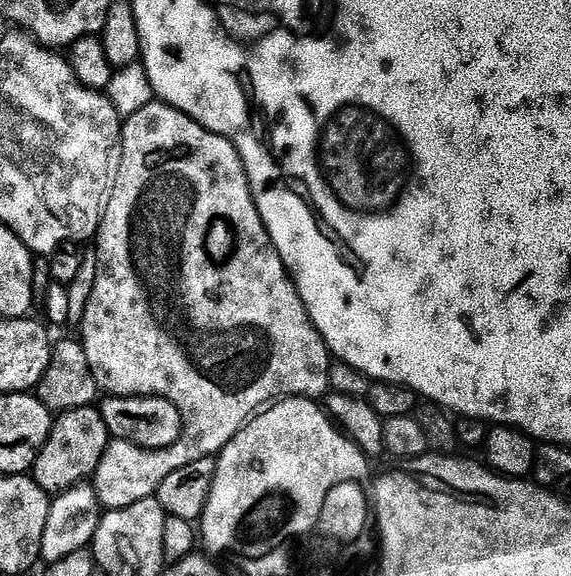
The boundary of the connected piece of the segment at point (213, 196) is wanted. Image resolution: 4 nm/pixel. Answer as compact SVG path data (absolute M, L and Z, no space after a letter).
M152 101L132 115L126 116L121 146L123 152L119 162L119 172L111 195L107 198L107 206L103 209L99 233L93 240L95 280L83 314L81 350L89 361L89 369L93 373L95 383L108 396L159 396L168 399L180 411L183 431L175 444L155 450L137 447L129 440L115 439L108 442L99 467L95 470L93 486L100 504L113 511L133 505L142 499L152 498L158 492L161 481L165 481L165 477L169 477L169 473L174 473L176 469L182 469L192 461L201 461L201 457L218 456L223 446L252 419L256 412L266 408L272 401L280 397L319 397L319 394L322 396L329 387L333 361L322 333L315 328L314 321L309 317L295 282L287 274L287 267L281 261L269 237L267 226L263 224L263 218L251 192L247 170L235 146L225 136L205 129L176 107L170 107L162 101Z

